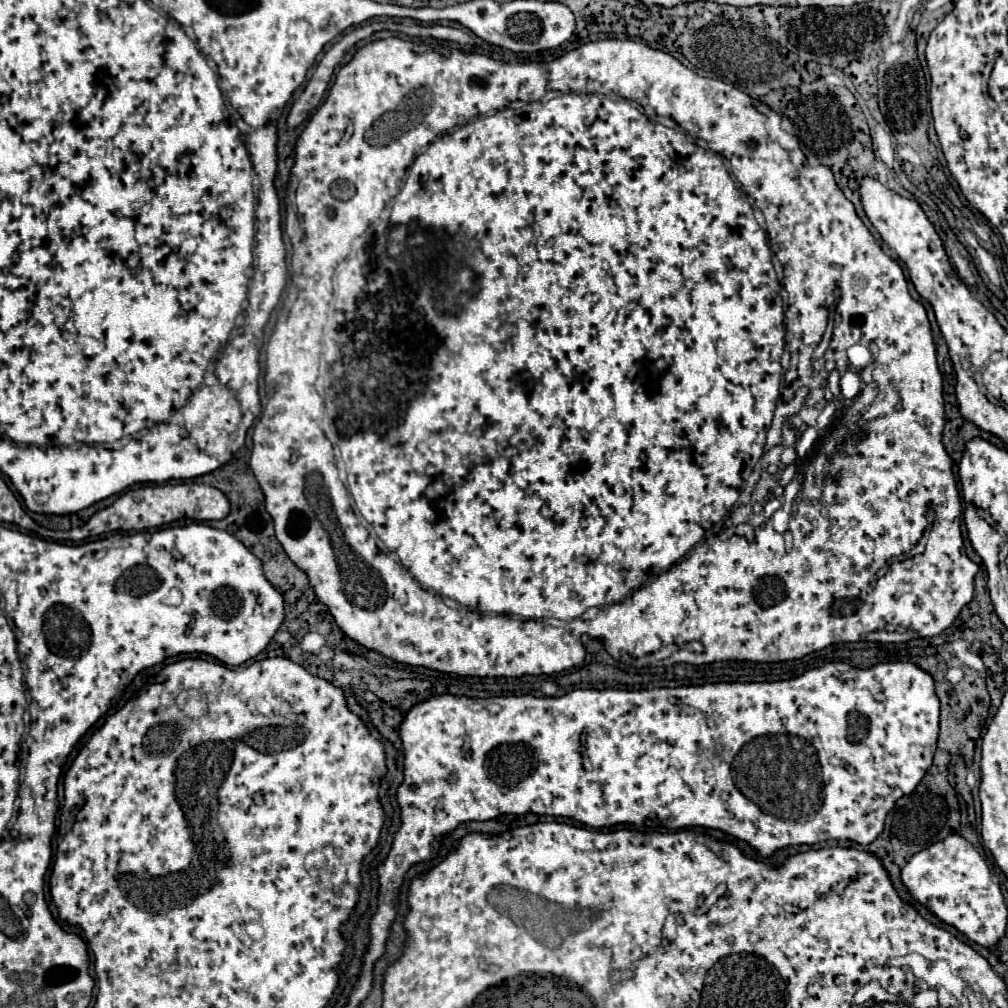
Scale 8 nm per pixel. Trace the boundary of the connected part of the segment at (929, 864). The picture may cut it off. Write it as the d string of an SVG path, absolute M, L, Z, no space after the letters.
M951 834L915 854L901 870L901 880L917 902L927 906L943 922L955 926L969 940L993 948L1005 936L1007 906L1003 902L1001 888L991 880L983 855L963 836Z

